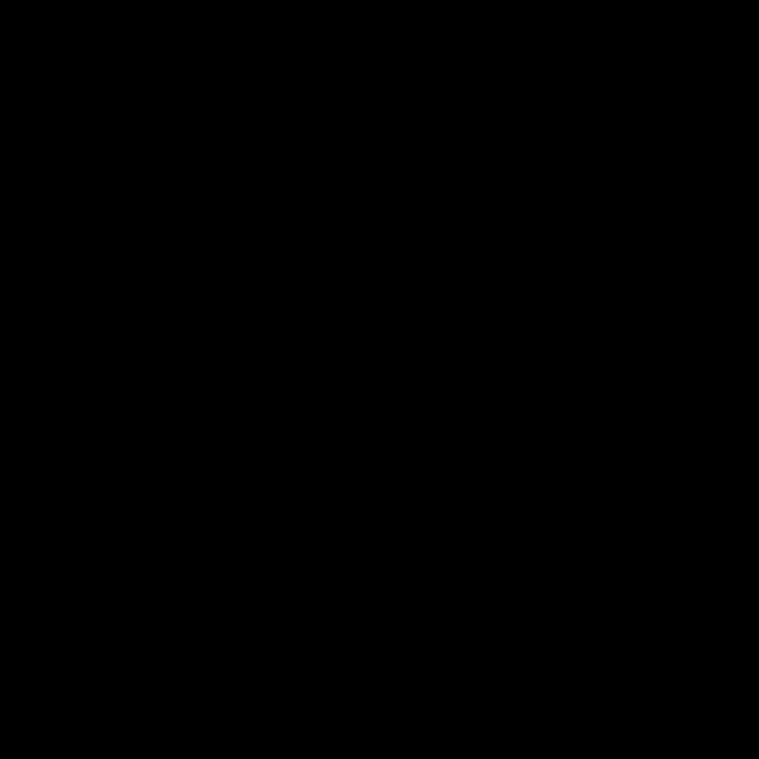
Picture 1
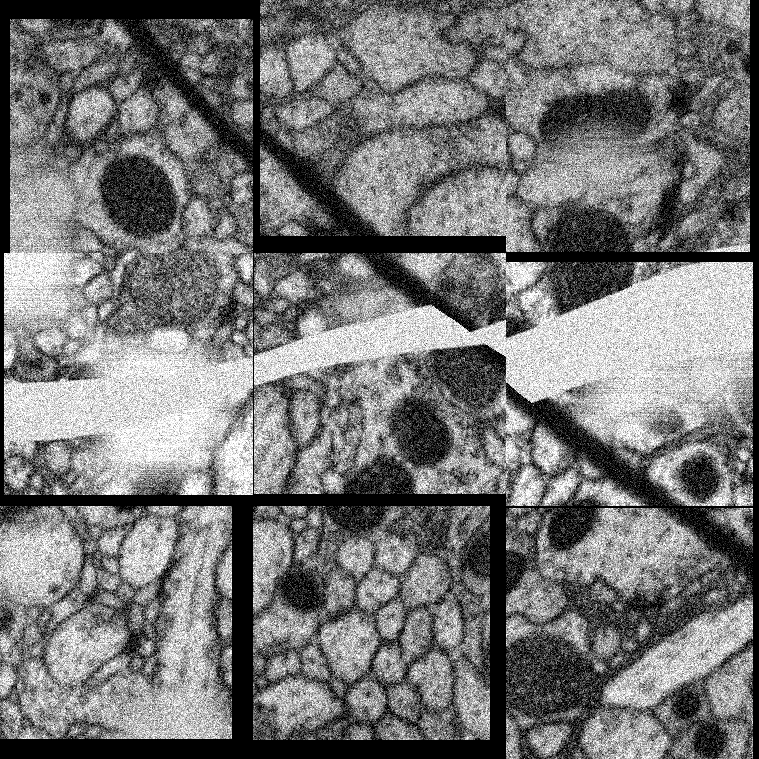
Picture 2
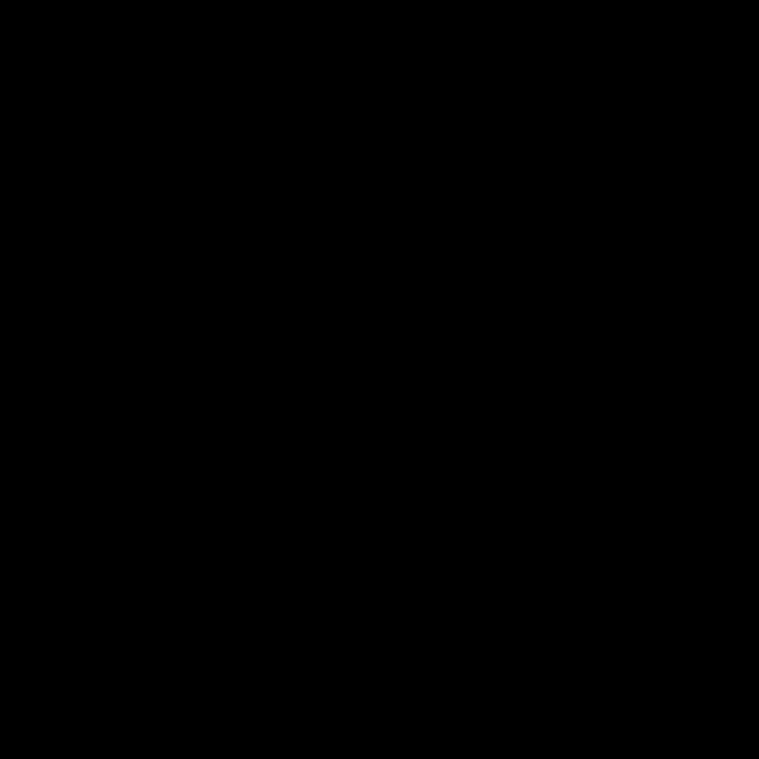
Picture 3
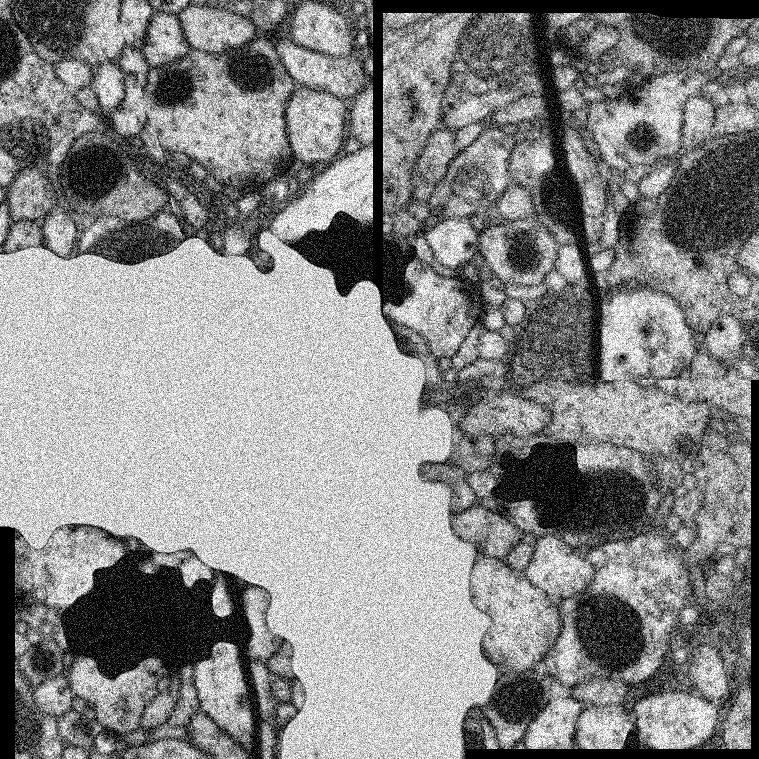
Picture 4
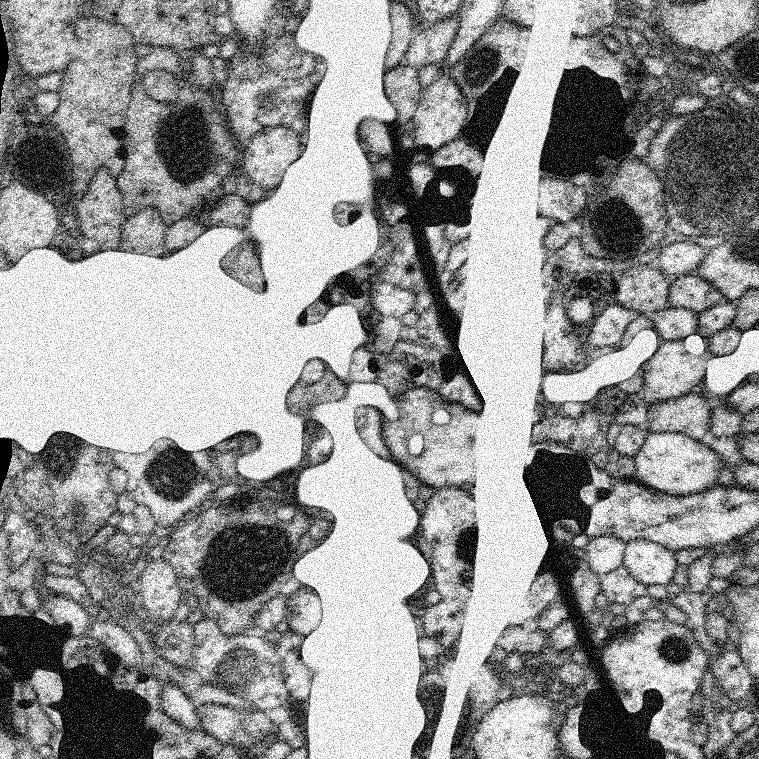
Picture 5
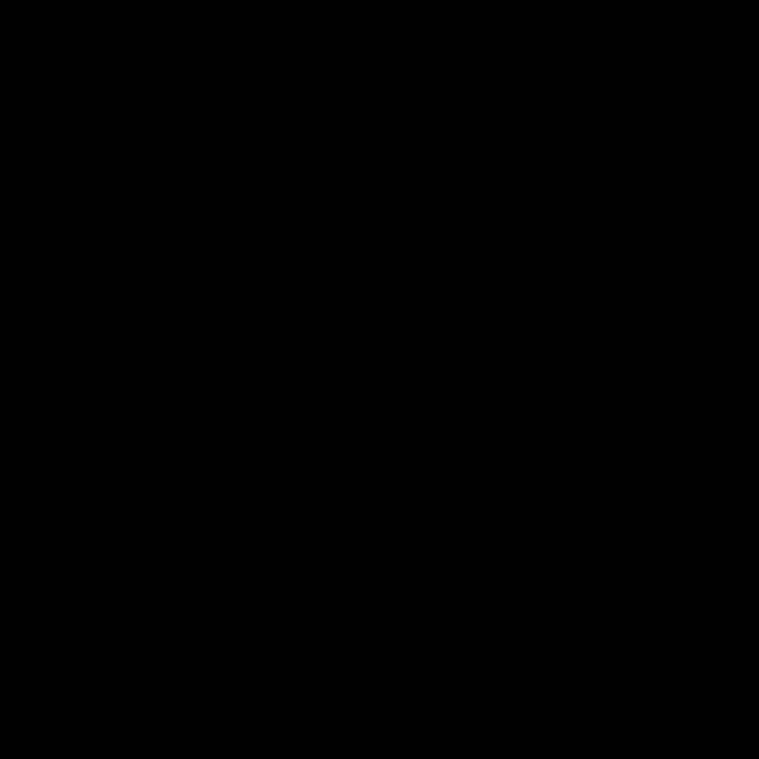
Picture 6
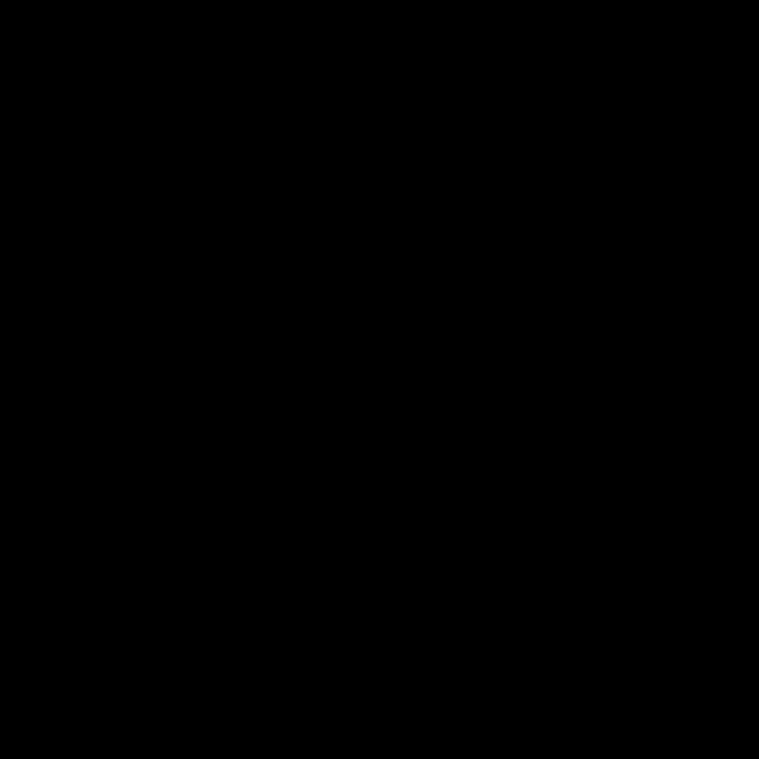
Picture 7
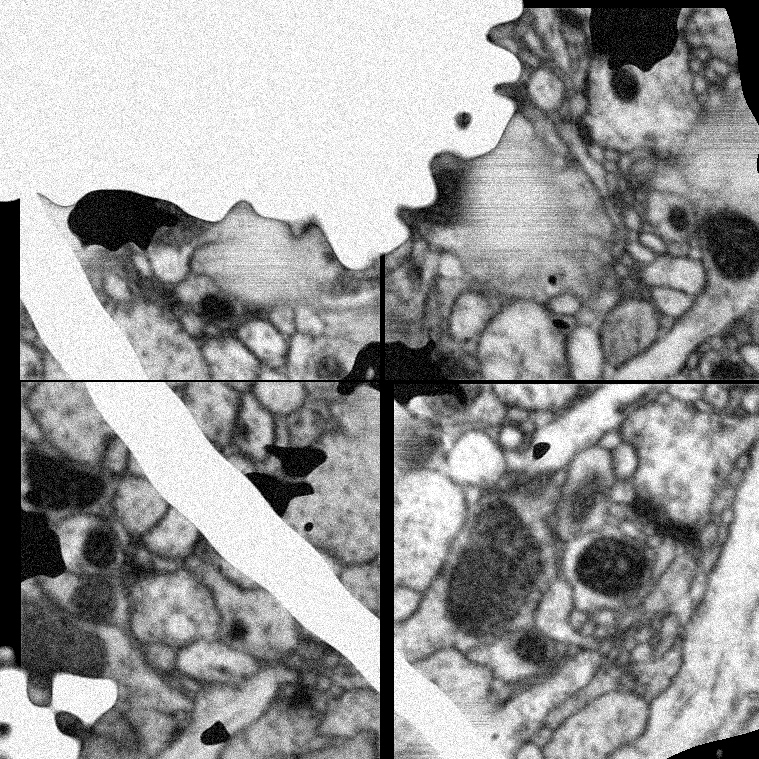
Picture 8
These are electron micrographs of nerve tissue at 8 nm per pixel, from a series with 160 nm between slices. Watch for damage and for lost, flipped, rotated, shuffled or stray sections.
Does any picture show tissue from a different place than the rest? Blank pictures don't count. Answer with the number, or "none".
none

